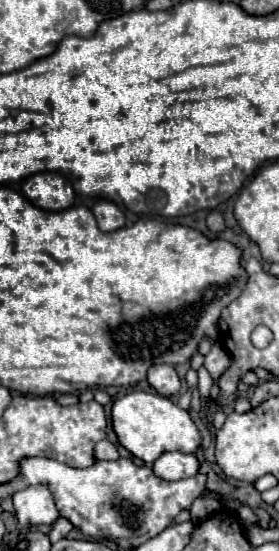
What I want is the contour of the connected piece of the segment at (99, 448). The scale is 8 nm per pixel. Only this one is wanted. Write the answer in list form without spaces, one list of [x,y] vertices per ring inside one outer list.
[[[100,440],[94,446],[94,456],[96,456],[96,460],[116,460],[120,454],[114,448],[114,444],[110,444],[108,440]]]

